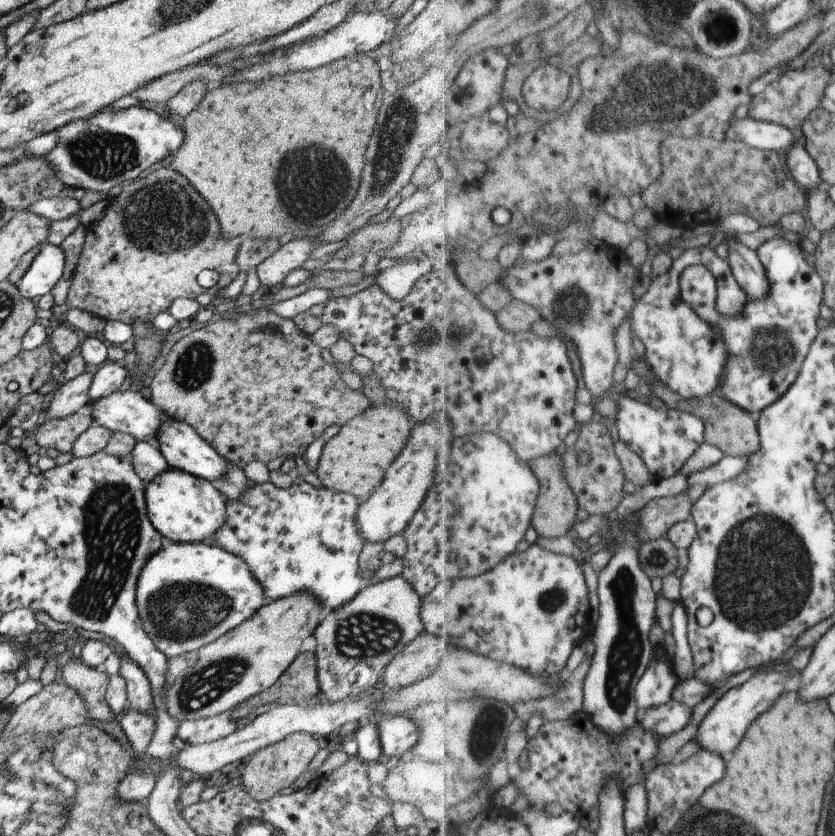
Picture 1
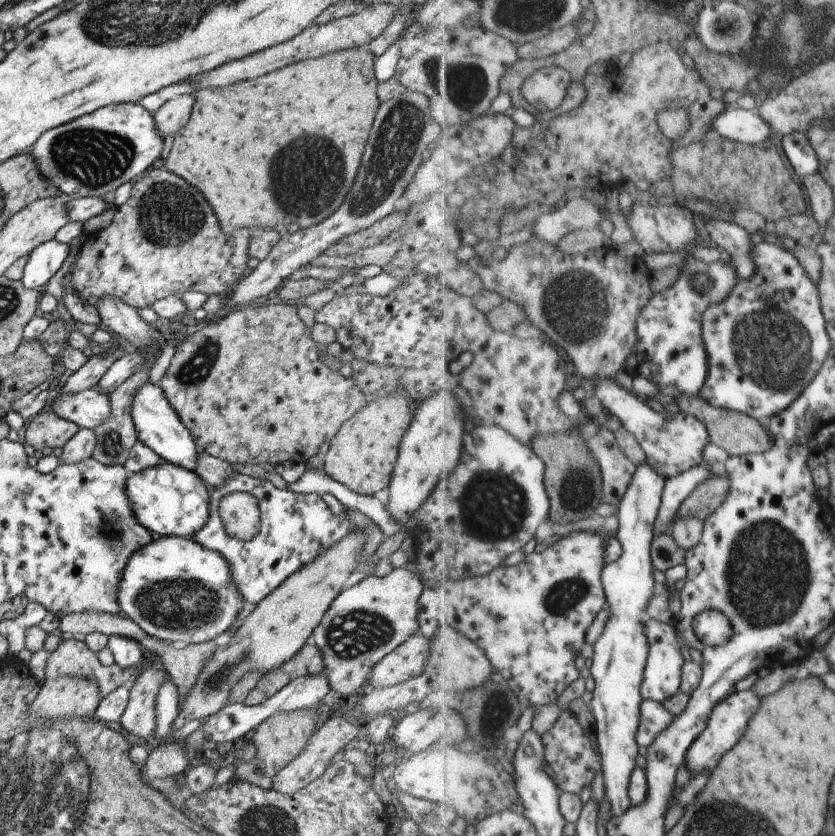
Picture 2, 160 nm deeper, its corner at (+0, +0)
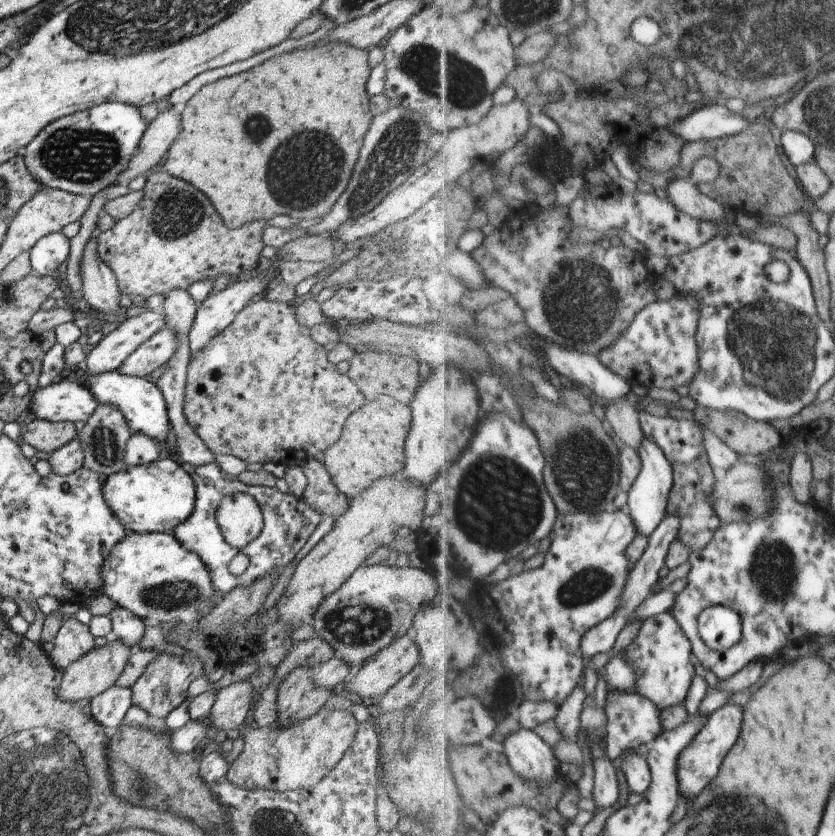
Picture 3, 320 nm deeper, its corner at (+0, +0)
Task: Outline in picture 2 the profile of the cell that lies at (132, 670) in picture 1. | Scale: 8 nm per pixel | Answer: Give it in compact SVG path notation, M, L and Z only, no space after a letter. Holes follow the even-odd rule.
M110 635L107 647L112 651L118 666L133 670L134 679L137 679L146 668L141 664L144 648L138 639L124 635Z

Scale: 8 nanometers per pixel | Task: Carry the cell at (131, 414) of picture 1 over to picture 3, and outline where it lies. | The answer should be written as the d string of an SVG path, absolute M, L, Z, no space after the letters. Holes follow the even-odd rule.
M64 379L37 387L32 393L28 411L41 421L81 425L98 405L87 387L77 380Z

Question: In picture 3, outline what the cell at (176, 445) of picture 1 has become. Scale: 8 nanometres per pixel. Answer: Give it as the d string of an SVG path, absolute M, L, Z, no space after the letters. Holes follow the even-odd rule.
M78 369L77 382L87 387L98 404L116 407L126 419L132 433L144 433L161 444L166 442L169 418L163 392L154 384L134 375L122 374L118 369L101 373L84 373Z

